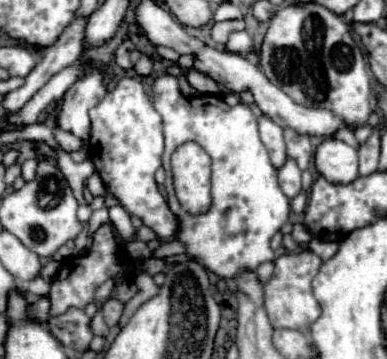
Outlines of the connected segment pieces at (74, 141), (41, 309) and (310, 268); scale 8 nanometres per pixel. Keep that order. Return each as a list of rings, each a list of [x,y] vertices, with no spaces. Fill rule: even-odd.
[[[55,127],[55,129],[53,129],[53,133],[55,133],[55,139],[59,141],[59,145],[61,145],[61,149],[63,149],[63,151],[73,153],[73,151],[79,151],[79,149],[81,149],[81,139],[79,139],[79,137],[75,137],[73,133],[61,131],[59,127]]]
[[[37,297],[37,299],[33,299],[29,313],[45,323],[49,319],[49,305],[51,305],[49,297]]]
[[[313,251],[287,253],[275,261],[275,275],[265,285],[265,311],[269,313],[269,321],[273,327],[287,327],[309,331],[311,325],[321,315],[321,305],[311,293],[311,279],[319,271],[321,259]]]

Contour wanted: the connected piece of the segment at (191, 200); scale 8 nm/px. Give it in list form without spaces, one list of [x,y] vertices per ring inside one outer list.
[[[197,143],[175,149],[173,159],[175,193],[181,207],[193,215],[207,211],[211,203],[211,159]]]

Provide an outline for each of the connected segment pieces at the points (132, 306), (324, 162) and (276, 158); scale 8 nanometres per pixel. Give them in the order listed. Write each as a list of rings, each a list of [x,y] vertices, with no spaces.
[[[142,272],[134,279],[134,284],[138,288],[137,294],[125,304],[124,311],[119,321],[119,326],[123,327],[128,323],[135,311],[151,297],[158,294],[160,286],[157,286],[151,277],[146,272]]]
[[[323,141],[315,151],[315,169],[331,183],[351,183],[359,177],[357,171],[357,149],[345,145],[345,169],[341,157],[341,141]]]
[[[267,115],[259,117],[259,133],[261,133],[261,141],[269,151],[271,163],[275,169],[281,169],[285,159],[287,159],[287,151],[285,151],[285,139],[283,139],[283,129],[273,123]]]

